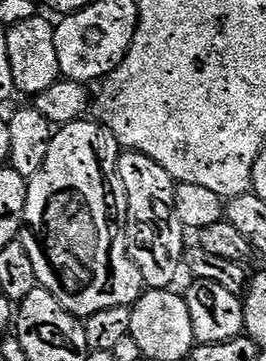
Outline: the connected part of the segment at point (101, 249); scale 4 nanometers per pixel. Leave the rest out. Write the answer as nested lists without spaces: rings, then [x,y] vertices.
[[[70,120],[65,123],[67,126],[61,127],[59,125],[55,129],[52,144],[48,144],[48,157],[44,159],[44,168],[40,168],[40,172],[36,172],[36,176],[28,179],[25,225],[28,230],[31,230],[38,237],[38,246],[36,244],[29,245],[29,255],[32,256],[32,266],[36,268],[38,285],[44,287],[45,290],[52,290],[53,295],[60,300],[62,307],[70,314],[75,314],[79,320],[87,320],[94,313],[102,312],[104,309],[120,308],[121,306],[133,307],[134,303],[138,301],[138,297],[144,292],[144,283],[142,273],[132,253],[131,235],[130,238],[126,235],[130,209],[126,203],[124,180],[120,180],[120,172],[118,171],[118,156],[120,153],[118,137],[107,126],[102,125],[101,121],[82,121]]]

